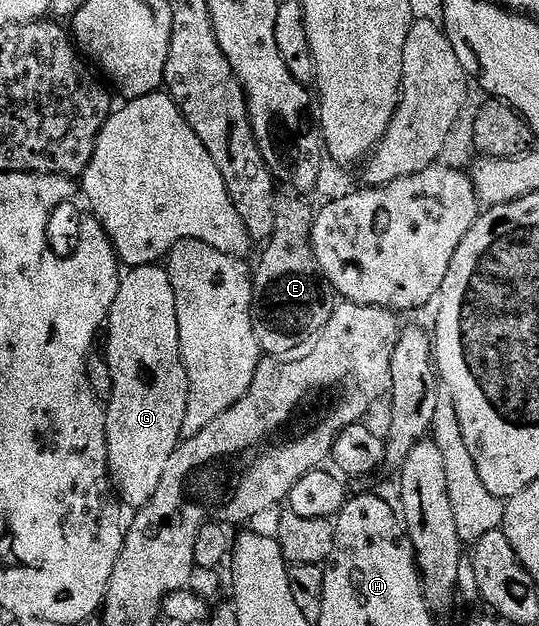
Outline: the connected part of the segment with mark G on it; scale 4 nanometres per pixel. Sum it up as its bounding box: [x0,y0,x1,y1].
[105,264,187,511]

